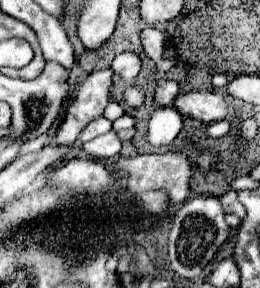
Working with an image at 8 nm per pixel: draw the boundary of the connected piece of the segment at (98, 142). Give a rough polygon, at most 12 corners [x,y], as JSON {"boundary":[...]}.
{"boundary":[[114,131],[84,143],[94,159],[118,155],[120,145]]}

